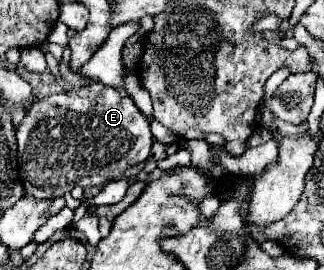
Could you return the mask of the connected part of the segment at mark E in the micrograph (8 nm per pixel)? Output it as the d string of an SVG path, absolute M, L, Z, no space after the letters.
M100 82L32 104L16 128L16 140L20 178L26 194L34 198L56 198L74 186L88 188L118 180L128 166L150 156L154 142L150 124L132 98Z

